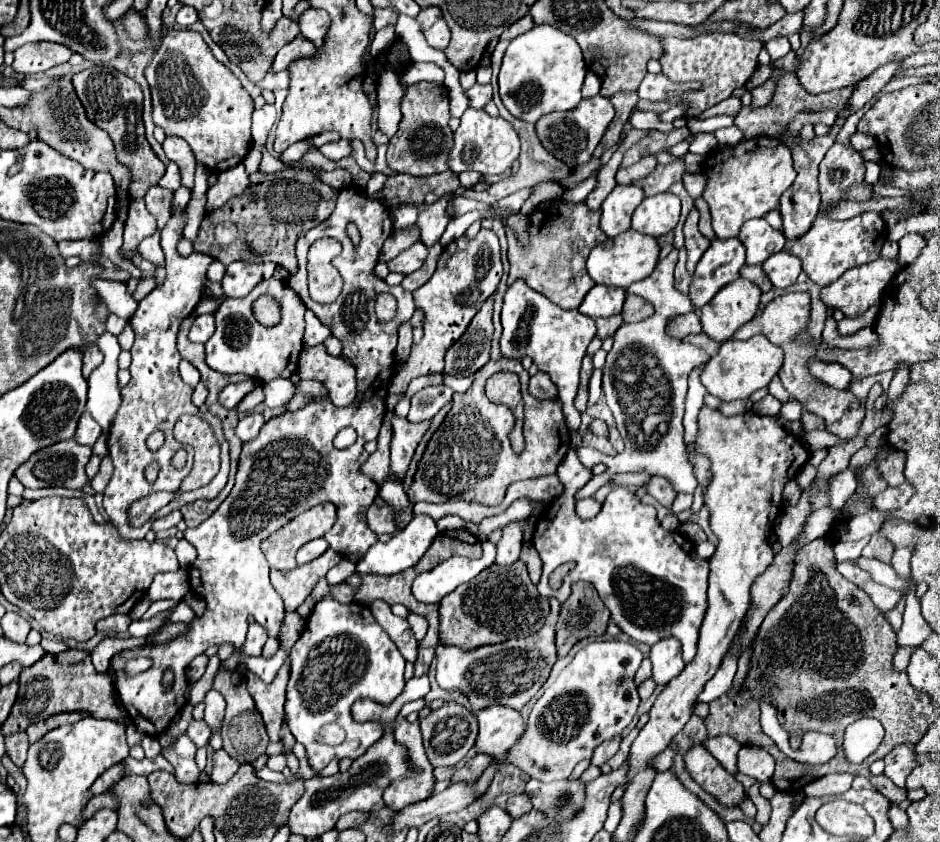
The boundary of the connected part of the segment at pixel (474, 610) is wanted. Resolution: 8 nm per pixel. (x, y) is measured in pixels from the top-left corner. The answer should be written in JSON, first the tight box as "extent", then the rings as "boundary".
{"extent":[440,561,548,649],"boundary":[[[516,561],[510,567],[492,565],[440,601],[440,637],[444,645],[456,645],[460,649],[476,649],[512,637],[528,637],[544,625],[548,611],[548,599],[540,597],[522,561]]]}

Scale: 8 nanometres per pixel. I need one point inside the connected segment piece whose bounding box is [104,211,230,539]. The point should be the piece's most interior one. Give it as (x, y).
(155, 397)

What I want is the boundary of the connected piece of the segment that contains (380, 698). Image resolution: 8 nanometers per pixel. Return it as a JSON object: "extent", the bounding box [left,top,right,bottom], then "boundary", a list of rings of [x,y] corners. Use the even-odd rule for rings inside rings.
{"extent":[284,595,406,773],"boundary":[[[332,595],[318,601],[300,639],[290,651],[290,681],[284,705],[286,725],[294,739],[304,745],[308,763],[316,773],[320,773],[334,755],[356,759],[382,737],[382,723],[356,723],[350,707],[362,697],[390,705],[404,689],[404,665],[406,661],[398,647],[374,621],[368,607],[356,603],[342,605]],[[328,723],[338,723],[346,731],[346,739],[338,747],[316,743],[316,733]]]}

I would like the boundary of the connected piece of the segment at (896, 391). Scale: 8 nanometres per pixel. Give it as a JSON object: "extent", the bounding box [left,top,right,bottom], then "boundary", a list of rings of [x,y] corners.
{"extent":[888,367,910,399],"boundary":[[[908,367],[896,371],[896,375],[894,375],[892,383],[890,383],[890,389],[888,389],[888,399],[892,399],[892,397],[896,399],[898,395],[902,395],[908,381],[910,381],[910,369]]]}

